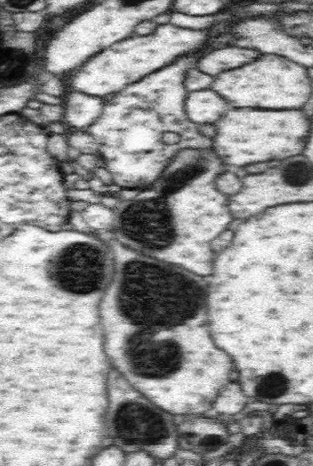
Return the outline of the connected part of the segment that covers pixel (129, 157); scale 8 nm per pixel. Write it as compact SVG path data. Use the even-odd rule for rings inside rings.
M233 16L229 20L219 20L204 30L204 43L194 51L186 52L173 59L167 66L159 67L151 74L126 86L116 93L109 102L104 103L102 113L96 122L87 128L87 133L95 140L95 152L107 160L104 168L111 172L112 182L123 189L143 189L147 184L159 180L166 166L185 148L199 151L198 126L191 123L185 110L189 90L185 87L187 72L197 66L197 62L211 54L213 50L233 46L237 42L235 26L262 16ZM165 132L177 133L181 140L174 145L162 140ZM155 152L155 154L153 154Z

